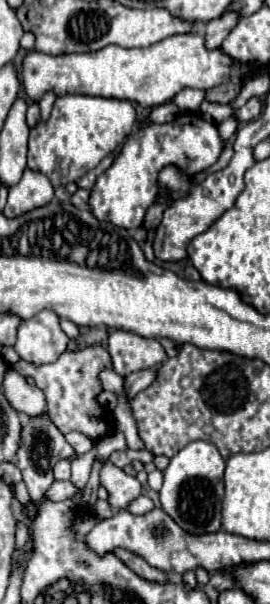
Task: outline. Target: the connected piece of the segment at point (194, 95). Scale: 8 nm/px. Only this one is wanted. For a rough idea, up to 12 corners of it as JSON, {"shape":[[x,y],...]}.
{"shape":[[181,90],[173,98],[181,112],[197,112],[203,90]]}

